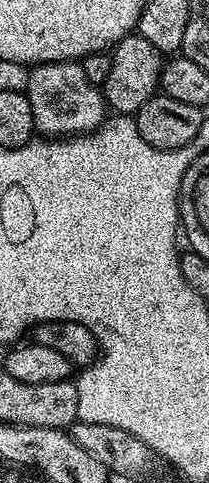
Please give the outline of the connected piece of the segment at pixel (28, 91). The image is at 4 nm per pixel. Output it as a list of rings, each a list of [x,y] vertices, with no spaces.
[[[81,61],[45,62],[29,71],[30,79],[24,85],[24,93],[28,104],[32,104],[32,120],[34,129],[39,135],[54,140],[59,136],[77,136],[92,130],[97,130],[108,117],[108,107],[101,89],[88,80],[84,74]]]

